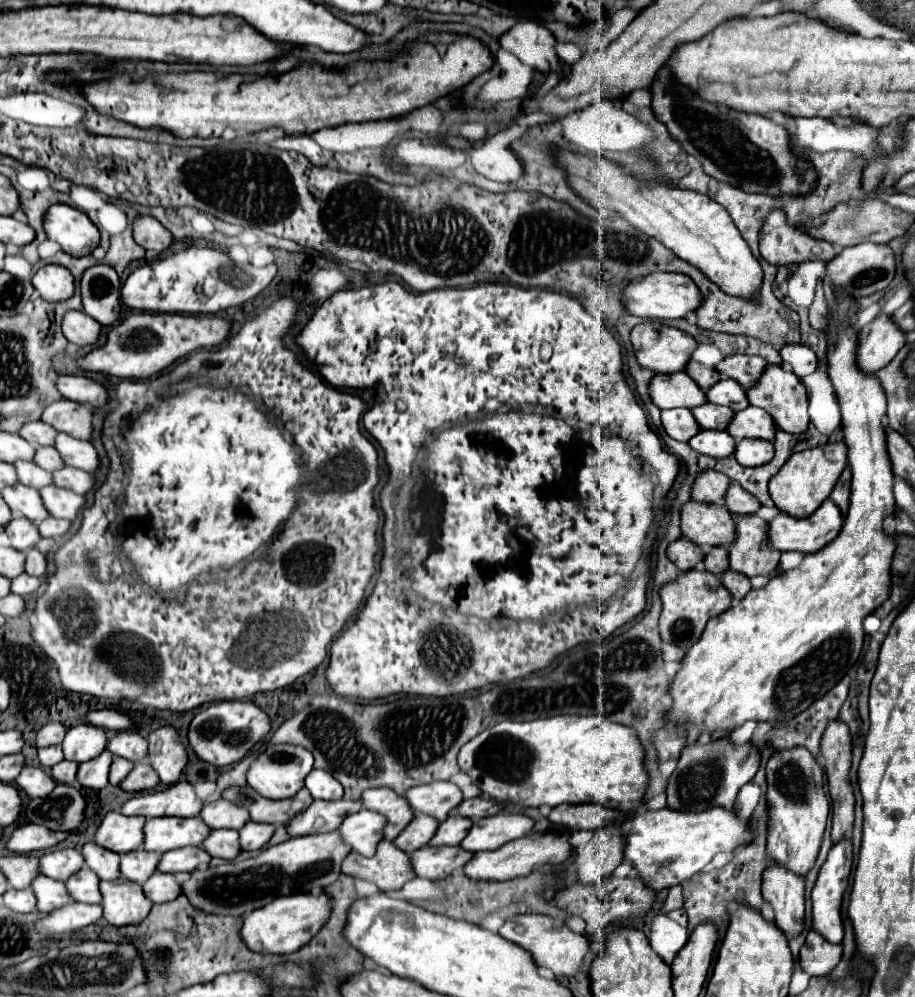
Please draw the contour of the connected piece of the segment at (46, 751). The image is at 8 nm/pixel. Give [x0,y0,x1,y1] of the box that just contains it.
[38,745,64,769]

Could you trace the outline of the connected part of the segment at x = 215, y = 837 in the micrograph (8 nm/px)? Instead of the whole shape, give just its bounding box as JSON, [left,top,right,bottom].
[202,829,240,861]

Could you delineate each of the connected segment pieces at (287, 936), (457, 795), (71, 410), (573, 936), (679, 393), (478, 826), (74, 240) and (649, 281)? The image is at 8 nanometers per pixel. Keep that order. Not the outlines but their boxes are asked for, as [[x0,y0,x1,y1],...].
[[242,893,330,953],[406,781,462,821],[42,399,94,441],[498,915,590,977],[650,371,708,409],[460,813,534,853],[44,205,100,257],[624,273,702,319]]

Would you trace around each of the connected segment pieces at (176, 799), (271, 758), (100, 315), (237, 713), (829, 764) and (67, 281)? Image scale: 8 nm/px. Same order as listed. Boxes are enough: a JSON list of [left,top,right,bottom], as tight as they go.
[[120,781,204,817],[248,745,312,799],[82,265,120,325],[188,701,270,767],[822,721,854,843],[32,265,76,303]]

